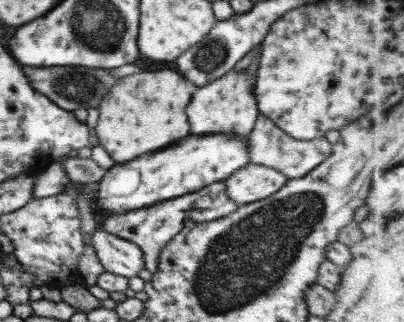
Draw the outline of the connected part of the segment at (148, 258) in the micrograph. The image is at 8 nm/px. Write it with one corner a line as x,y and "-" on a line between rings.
223,181
210,183
181,198
173,197
166,201
156,202
151,206
128,210
121,214
112,214
103,221
101,228
105,232
113,233
113,236
119,236
119,238
135,244
141,250
144,268
153,274
157,272
158,256
163,246
176,236
185,221
207,222
223,218
238,210
239,205
227,198
225,187

